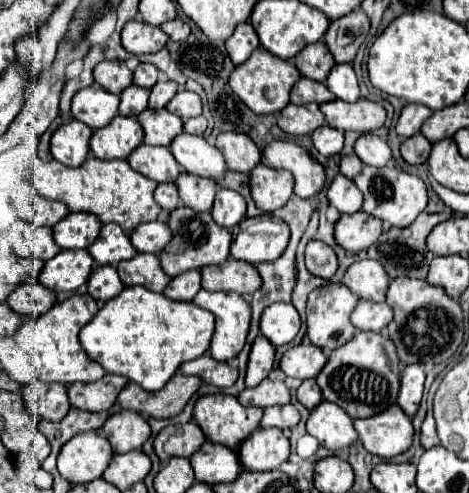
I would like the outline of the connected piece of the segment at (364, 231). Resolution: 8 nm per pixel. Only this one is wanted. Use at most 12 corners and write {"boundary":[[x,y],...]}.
{"boundary":[[364,211],[342,215],[334,239],[348,253],[370,247],[382,221]]}

